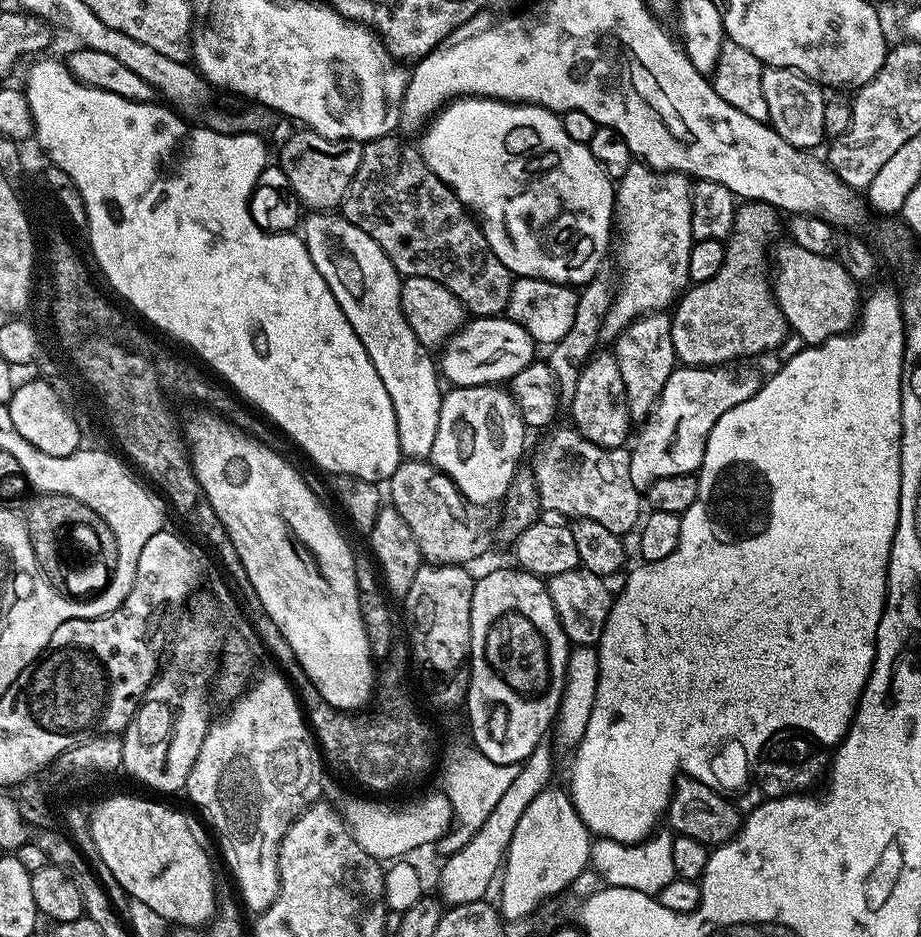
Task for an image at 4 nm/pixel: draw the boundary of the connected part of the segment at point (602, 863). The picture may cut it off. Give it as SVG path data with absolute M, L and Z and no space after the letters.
M657 830L638 844L623 844L600 838L593 843L590 864L593 869L596 867L597 874L604 879L601 881L607 887L638 890L645 892L647 896L655 897L662 890L662 886L670 886L670 882L677 879L673 839L673 833L668 830Z

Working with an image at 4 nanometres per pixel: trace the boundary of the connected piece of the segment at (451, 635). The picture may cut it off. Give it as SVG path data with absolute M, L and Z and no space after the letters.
M421 563L407 596L402 600L412 619L410 647L415 659L444 676L463 673L472 655L470 602L474 598L476 580L468 571L467 567L458 564Z

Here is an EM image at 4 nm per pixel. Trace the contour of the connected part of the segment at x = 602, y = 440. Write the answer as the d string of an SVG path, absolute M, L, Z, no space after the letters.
M593 355L580 370L578 386L574 386L574 398L570 405L573 420L571 423L577 432L581 432L587 440L598 446L622 448L629 443L630 433L634 428L626 402L626 386L622 386L622 374L618 370L615 355L600 355Z

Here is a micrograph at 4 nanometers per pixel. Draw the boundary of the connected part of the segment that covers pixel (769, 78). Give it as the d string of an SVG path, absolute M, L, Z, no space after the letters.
M765 67L762 74L762 94L766 94L768 107L767 123L774 131L782 134L786 142L795 148L816 150L820 143L826 140L824 123L826 122L825 89L815 80L796 72L792 68Z

